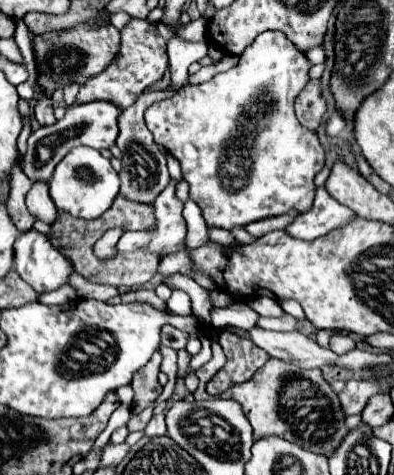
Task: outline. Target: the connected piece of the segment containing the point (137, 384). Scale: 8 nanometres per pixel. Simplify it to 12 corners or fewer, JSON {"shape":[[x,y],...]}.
{"shape":[[161,352],[133,374],[133,414],[161,394],[157,382]]}

